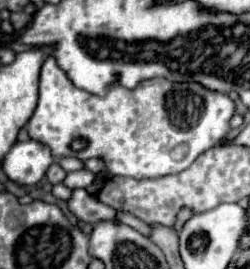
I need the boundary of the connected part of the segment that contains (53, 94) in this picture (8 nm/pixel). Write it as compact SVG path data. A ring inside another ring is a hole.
M48 57L40 71L38 107L30 117L26 129L34 141L48 145L54 157L78 157L82 161L92 157L102 157L106 163L106 171L112 175L154 179L170 173L180 173L188 169L200 153L218 145L226 137L230 129L230 119L234 115L234 101L224 93L206 91L204 87L194 83L194 87L188 87L192 89L192 93L172 95L180 89L186 89L186 85L154 79L154 81L140 83L134 91L128 91L120 85L112 85L112 89L108 91L112 95L96 97L82 89L76 89L66 77L66 73L56 65L54 57Z

